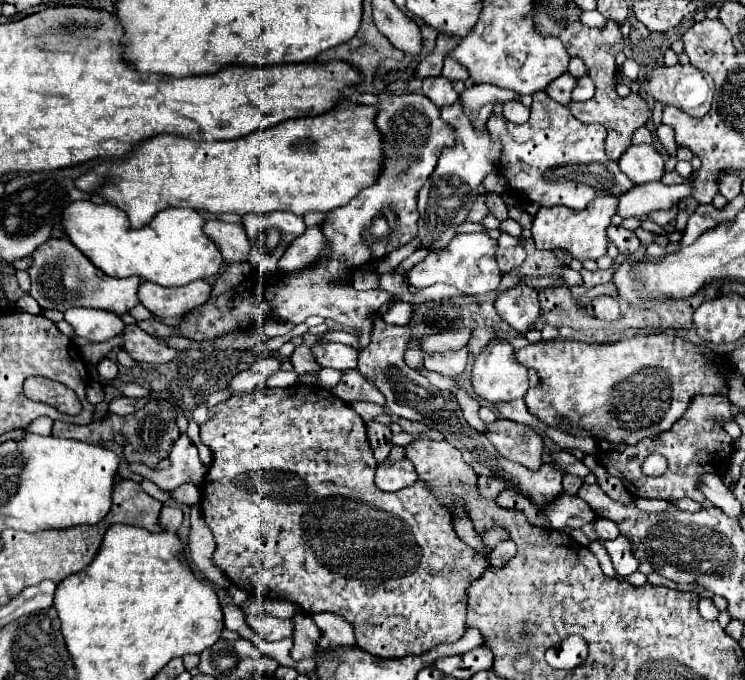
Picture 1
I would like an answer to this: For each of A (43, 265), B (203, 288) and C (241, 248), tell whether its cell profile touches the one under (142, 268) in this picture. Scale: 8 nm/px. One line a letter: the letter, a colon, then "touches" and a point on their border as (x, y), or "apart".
A: touches (97, 266)
B: touches (173, 286)
C: touches (213, 241)

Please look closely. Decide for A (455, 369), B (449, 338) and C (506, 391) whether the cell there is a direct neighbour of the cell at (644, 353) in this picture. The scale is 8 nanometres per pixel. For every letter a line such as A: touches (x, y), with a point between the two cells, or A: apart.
A: apart
B: apart
C: touches (519, 363)

